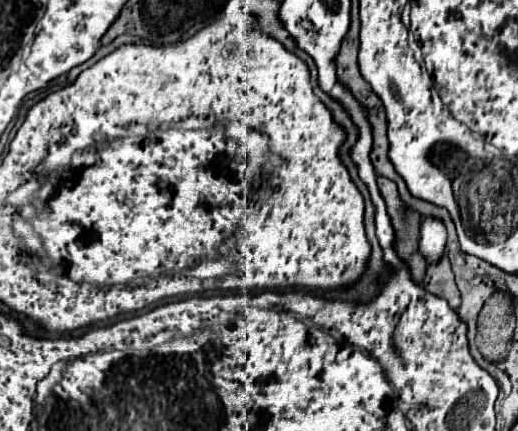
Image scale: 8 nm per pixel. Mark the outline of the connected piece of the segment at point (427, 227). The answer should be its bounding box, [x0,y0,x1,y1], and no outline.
[420,219,446,261]

